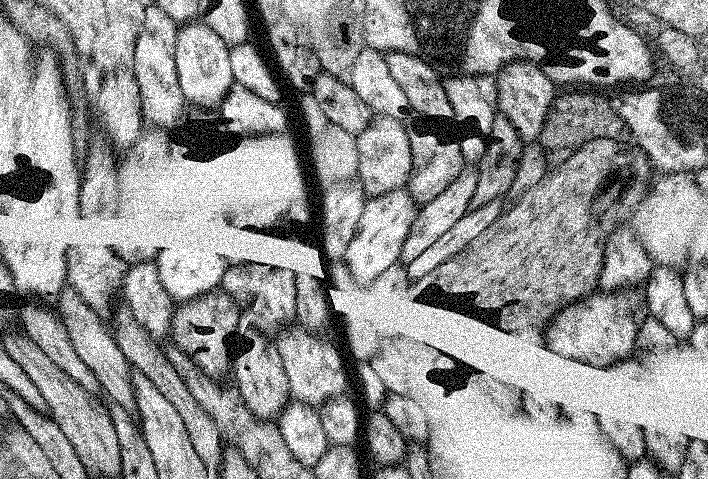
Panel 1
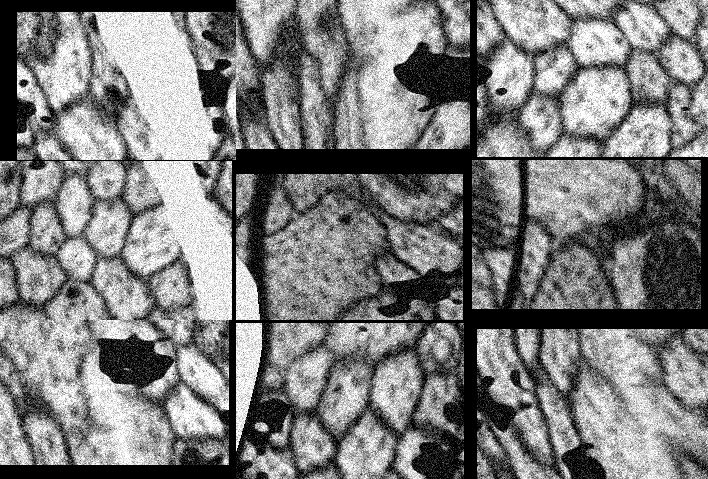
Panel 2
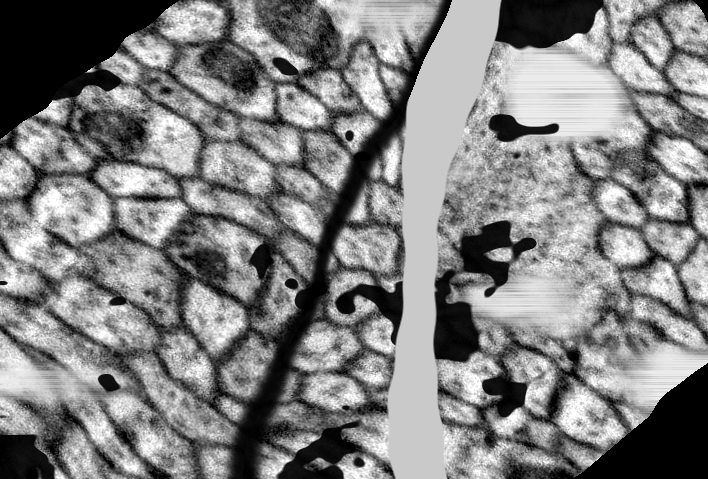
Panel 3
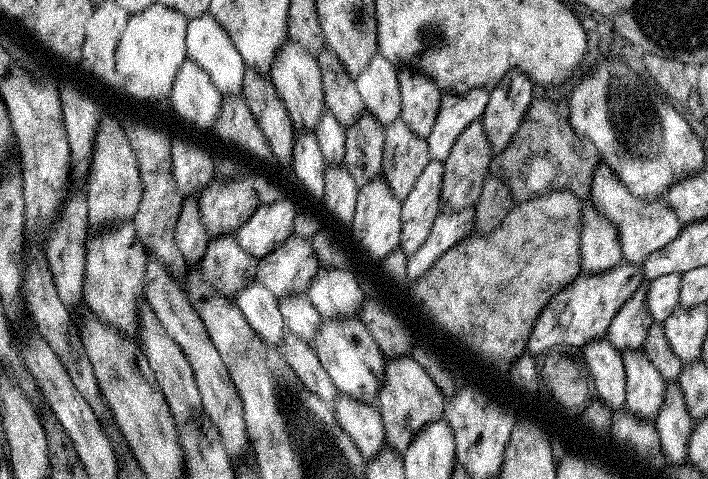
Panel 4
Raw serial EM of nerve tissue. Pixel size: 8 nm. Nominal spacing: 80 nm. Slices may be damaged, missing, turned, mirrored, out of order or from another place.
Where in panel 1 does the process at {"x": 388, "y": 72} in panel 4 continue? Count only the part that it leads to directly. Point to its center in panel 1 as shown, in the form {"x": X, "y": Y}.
{"x": 375, "y": 84}

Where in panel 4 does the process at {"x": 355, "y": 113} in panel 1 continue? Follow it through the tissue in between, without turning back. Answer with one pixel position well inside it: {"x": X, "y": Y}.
{"x": 346, "y": 102}

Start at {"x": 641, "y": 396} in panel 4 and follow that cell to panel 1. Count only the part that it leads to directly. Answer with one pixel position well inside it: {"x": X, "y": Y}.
{"x": 666, "y": 443}

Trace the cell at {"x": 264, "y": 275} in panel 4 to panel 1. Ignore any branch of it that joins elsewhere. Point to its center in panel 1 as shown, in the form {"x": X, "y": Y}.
{"x": 316, "y": 369}

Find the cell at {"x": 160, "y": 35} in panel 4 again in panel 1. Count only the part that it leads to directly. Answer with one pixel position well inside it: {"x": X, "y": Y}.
{"x": 205, "y": 70}

